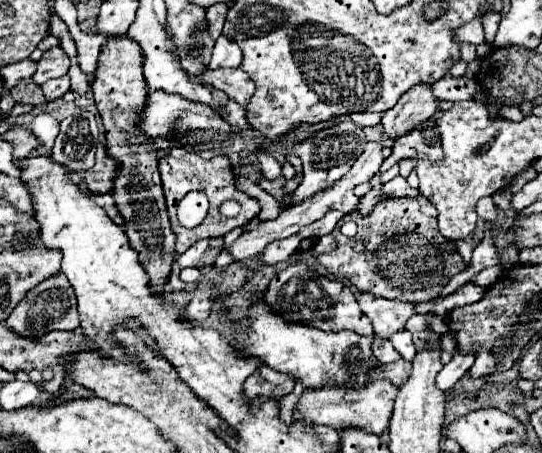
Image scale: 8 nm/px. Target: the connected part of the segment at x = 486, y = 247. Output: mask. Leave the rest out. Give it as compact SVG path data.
M486 222L484 226L484 238L477 244L477 246L475 246L475 250L473 250L473 258L471 258L469 266L467 266L463 272L459 272L457 276L453 276L451 282L443 288L443 294L441 294L439 298L431 300L431 302L439 302L443 296L455 292L459 286L463 286L465 282L469 282L469 280L471 280L475 274L479 274L481 270L499 264L497 248L495 248L495 244L493 244L493 234L491 234L491 230L492 226L489 222Z

